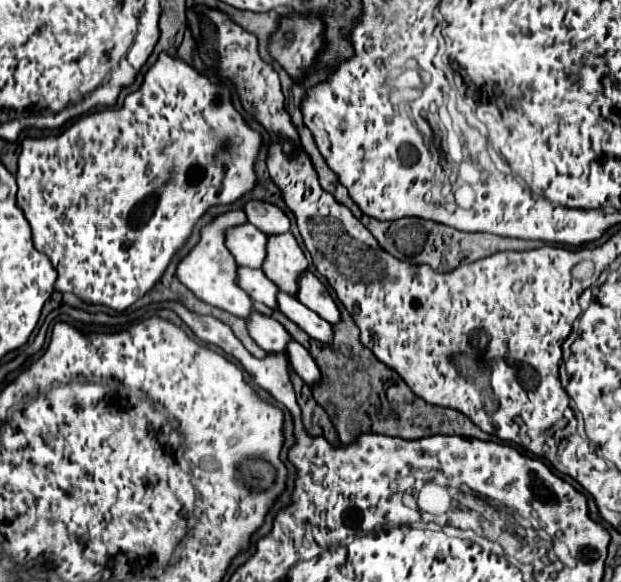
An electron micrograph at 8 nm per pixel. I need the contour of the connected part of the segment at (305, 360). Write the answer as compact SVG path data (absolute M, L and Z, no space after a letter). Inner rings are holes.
M296 340L286 344L286 354L290 358L290 366L294 368L294 372L306 382L306 384L314 384L320 378L320 370L316 366L316 362L312 360L312 356L308 354L306 348L302 348Z

